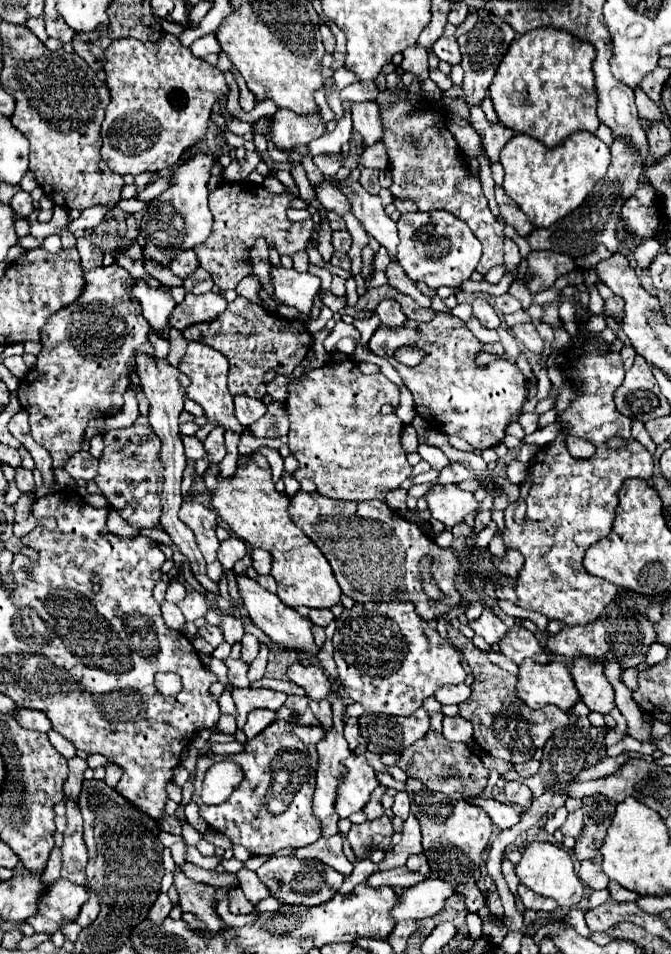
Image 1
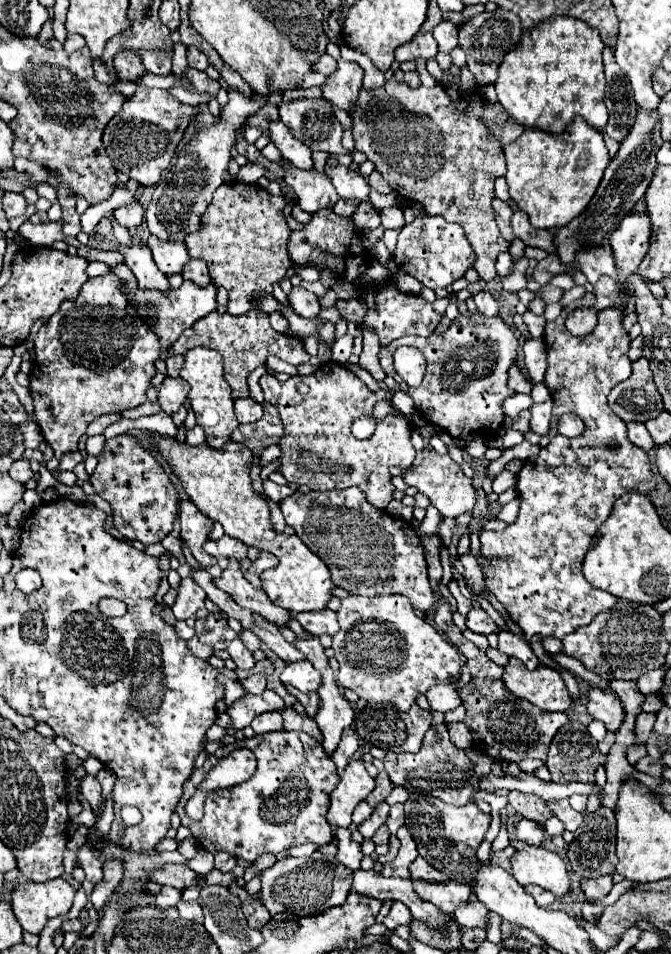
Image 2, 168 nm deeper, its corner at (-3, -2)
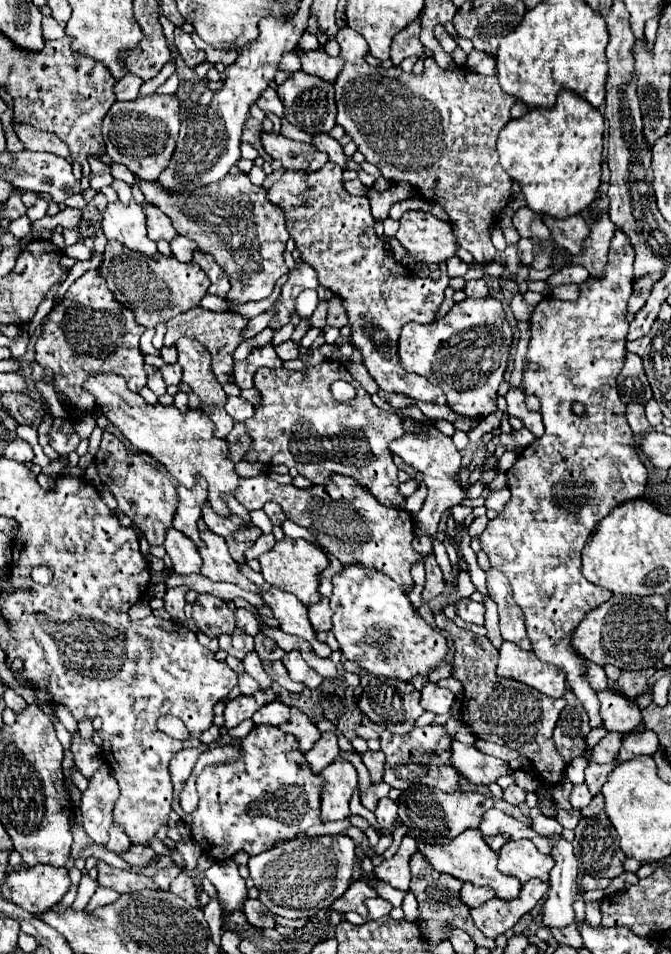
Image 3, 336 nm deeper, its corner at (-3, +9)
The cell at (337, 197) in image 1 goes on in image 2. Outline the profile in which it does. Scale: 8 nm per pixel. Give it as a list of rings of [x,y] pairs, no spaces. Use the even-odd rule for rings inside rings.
[[[280,162],[280,164],[284,172],[282,180],[294,190],[298,198],[298,206],[304,212],[314,212],[320,208],[328,208],[328,204],[336,204],[338,194],[324,172],[318,172],[316,168],[300,170],[286,162]]]

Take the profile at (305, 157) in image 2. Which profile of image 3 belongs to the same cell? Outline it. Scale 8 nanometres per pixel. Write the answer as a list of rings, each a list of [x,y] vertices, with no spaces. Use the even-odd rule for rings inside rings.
[[[270,87],[260,95],[260,99],[256,101],[256,105],[258,105],[262,111],[266,111],[266,113],[274,113],[274,115],[278,115],[280,119],[282,119],[282,115],[284,115],[282,101],[278,99],[278,93],[276,93],[274,89],[270,89]]]

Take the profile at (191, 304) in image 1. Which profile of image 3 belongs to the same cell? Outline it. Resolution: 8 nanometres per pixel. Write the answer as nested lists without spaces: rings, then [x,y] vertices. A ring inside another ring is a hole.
[[[106,243],[100,273],[104,275],[108,289],[116,295],[116,299],[128,309],[132,309],[136,313],[136,321],[144,327],[168,323],[172,317],[198,307],[210,285],[206,273],[196,263],[184,265],[174,257],[164,255],[146,259],[142,253],[130,251],[128,247],[124,249],[124,245],[120,243]]]

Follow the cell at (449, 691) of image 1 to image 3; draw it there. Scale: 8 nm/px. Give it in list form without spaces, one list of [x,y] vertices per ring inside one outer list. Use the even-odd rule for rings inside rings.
[[[426,683],[426,687],[422,689],[422,707],[426,711],[434,711],[434,713],[448,713],[452,703],[454,703],[454,693],[448,687],[440,687],[436,683]]]

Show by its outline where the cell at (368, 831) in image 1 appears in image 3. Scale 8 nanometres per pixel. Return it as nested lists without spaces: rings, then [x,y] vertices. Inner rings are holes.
[[[384,781],[372,785],[368,791],[364,791],[364,793],[360,795],[360,797],[362,797],[362,805],[364,805],[366,809],[374,811],[376,805],[378,805],[378,801],[380,801],[382,797],[388,797],[388,791],[390,791],[390,787],[388,787]]]

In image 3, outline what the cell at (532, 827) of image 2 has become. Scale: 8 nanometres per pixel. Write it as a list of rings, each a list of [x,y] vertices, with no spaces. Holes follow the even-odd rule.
[[[548,835],[544,839],[552,843],[552,855],[556,859],[548,881],[550,891],[544,903],[544,923],[546,927],[566,927],[574,921],[572,903],[580,899],[576,895],[578,861],[574,857],[572,843],[568,843],[562,835]]]

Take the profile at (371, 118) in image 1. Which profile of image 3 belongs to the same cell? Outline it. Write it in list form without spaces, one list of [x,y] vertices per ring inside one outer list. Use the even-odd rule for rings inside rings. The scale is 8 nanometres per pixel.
[[[306,51],[300,55],[302,59],[302,71],[308,75],[316,75],[328,83],[336,83],[336,77],[340,75],[340,69],[344,67],[342,57],[330,57],[324,51]]]

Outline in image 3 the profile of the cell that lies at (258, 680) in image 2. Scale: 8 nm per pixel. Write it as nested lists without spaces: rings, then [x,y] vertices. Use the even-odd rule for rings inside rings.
[[[242,673],[238,677],[238,689],[244,693],[244,695],[252,695],[256,689],[258,689],[258,681],[252,679],[248,673]]]

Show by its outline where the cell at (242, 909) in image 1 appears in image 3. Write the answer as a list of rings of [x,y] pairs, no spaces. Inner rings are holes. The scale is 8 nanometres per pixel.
[[[248,899],[248,901],[244,903],[242,911],[244,911],[244,915],[246,915],[246,919],[248,919],[250,925],[264,927],[264,929],[276,925],[274,915],[268,913],[268,909],[264,909],[264,905],[262,905],[260,899]]]

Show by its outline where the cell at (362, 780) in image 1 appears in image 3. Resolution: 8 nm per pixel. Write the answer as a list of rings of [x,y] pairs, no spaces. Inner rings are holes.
[[[338,757],[322,773],[326,785],[322,789],[322,821],[338,821],[350,815],[348,803],[358,785],[356,767]]]

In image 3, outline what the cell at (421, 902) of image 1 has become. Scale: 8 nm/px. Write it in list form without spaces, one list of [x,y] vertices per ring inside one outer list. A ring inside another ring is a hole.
[[[382,897],[366,901],[366,907],[368,907],[368,917],[366,919],[378,919],[382,915],[388,915],[390,909],[392,909],[392,905],[386,899],[382,899]]]

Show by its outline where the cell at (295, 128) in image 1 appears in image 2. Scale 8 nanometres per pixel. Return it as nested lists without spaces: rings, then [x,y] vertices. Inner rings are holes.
[[[298,98],[292,102],[284,102],[280,108],[280,120],[290,128],[290,132],[310,146],[310,150],[322,150],[322,152],[344,152],[340,140],[342,140],[342,126],[334,116],[334,106],[324,98]]]

